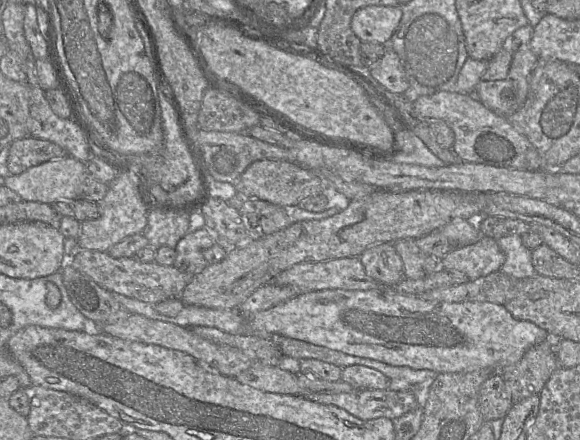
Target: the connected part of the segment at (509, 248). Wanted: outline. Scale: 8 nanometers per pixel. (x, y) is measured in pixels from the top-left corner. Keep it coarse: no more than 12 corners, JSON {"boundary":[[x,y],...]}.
{"boundary":[[520,235],[496,240],[501,272],[517,280],[537,274]]}

